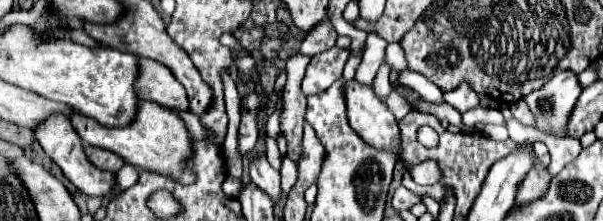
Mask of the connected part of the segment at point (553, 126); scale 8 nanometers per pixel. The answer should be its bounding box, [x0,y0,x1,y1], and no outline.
[525,73,581,137]

